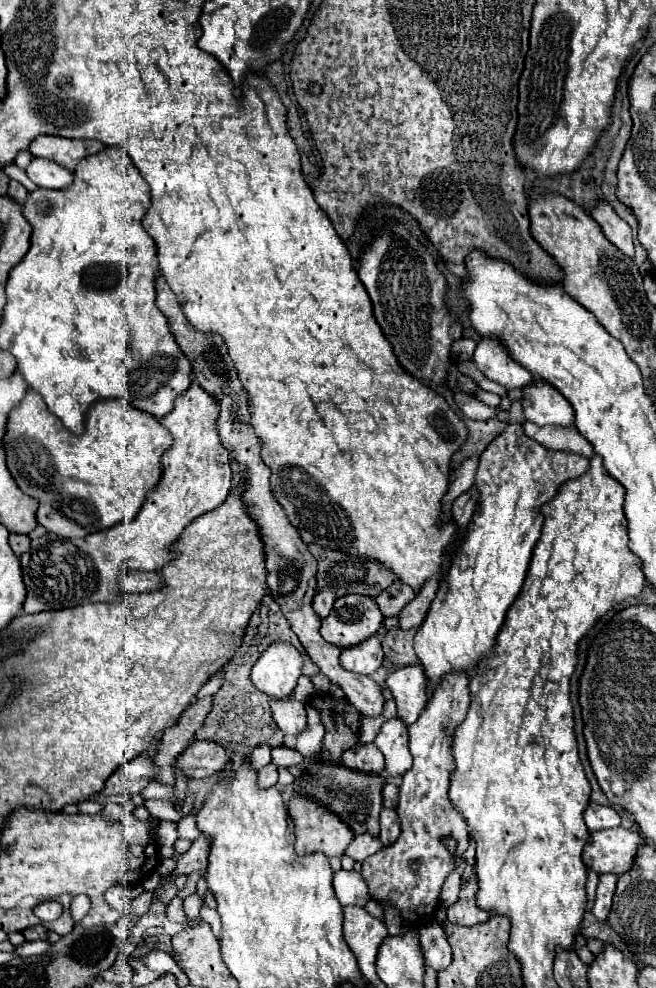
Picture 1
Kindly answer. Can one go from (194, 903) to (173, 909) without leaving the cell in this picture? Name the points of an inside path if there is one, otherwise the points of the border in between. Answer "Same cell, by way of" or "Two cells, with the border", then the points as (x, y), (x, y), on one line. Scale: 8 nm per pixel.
Two cells, with the border (184, 900), (184, 910), (187, 919), (190, 919), (192, 922)

